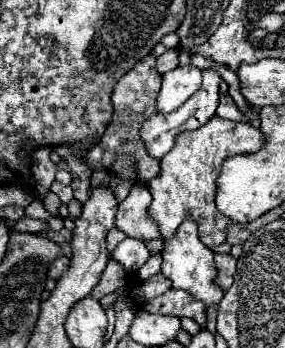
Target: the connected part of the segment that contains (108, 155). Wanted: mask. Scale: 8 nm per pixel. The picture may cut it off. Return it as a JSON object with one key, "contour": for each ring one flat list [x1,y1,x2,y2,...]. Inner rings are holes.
{"contour":[[145,55,129,73,125,73,117,85,115,85,115,91,113,91,113,107,115,107,115,113,113,113,113,119,109,123,109,127,105,129,99,145,95,145,89,153,87,153,87,161,89,165,93,167,105,167,109,169,111,163,115,161,115,155,121,155,121,153,127,153,127,155,135,155,139,159,139,179,153,179,157,173,159,173,159,161,157,159,151,159,145,151,145,145,141,141,141,123,145,119,149,119,151,115,157,115,155,111,155,99,159,95,159,89,161,89,161,75,157,73,155,69,155,55]]}

